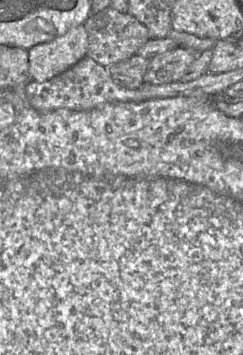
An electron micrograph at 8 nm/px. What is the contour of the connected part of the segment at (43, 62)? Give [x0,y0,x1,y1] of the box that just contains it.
[28,24,88,82]

